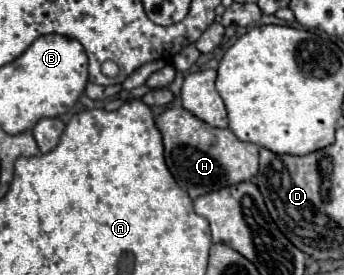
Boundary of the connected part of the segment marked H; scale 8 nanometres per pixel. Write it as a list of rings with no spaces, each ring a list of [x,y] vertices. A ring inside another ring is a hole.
[[[184,107],[166,109],[156,125],[164,137],[164,157],[176,183],[192,197],[200,197],[222,187],[250,181],[258,173],[258,145],[240,141],[230,129],[212,127],[194,117]]]

